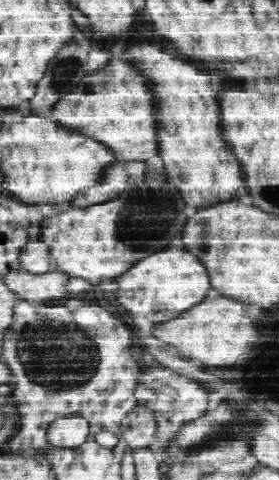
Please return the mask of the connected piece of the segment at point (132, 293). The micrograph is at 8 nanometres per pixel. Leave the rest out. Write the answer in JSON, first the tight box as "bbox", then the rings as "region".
{"bbox":[117,247,211,323],"region":[[[169,247],[161,253],[153,253],[147,259],[141,259],[141,263],[137,263],[117,281],[119,303],[133,315],[147,317],[153,323],[177,319],[181,313],[207,298],[211,289],[207,267],[193,253],[189,253],[188,249],[181,247]]]}

